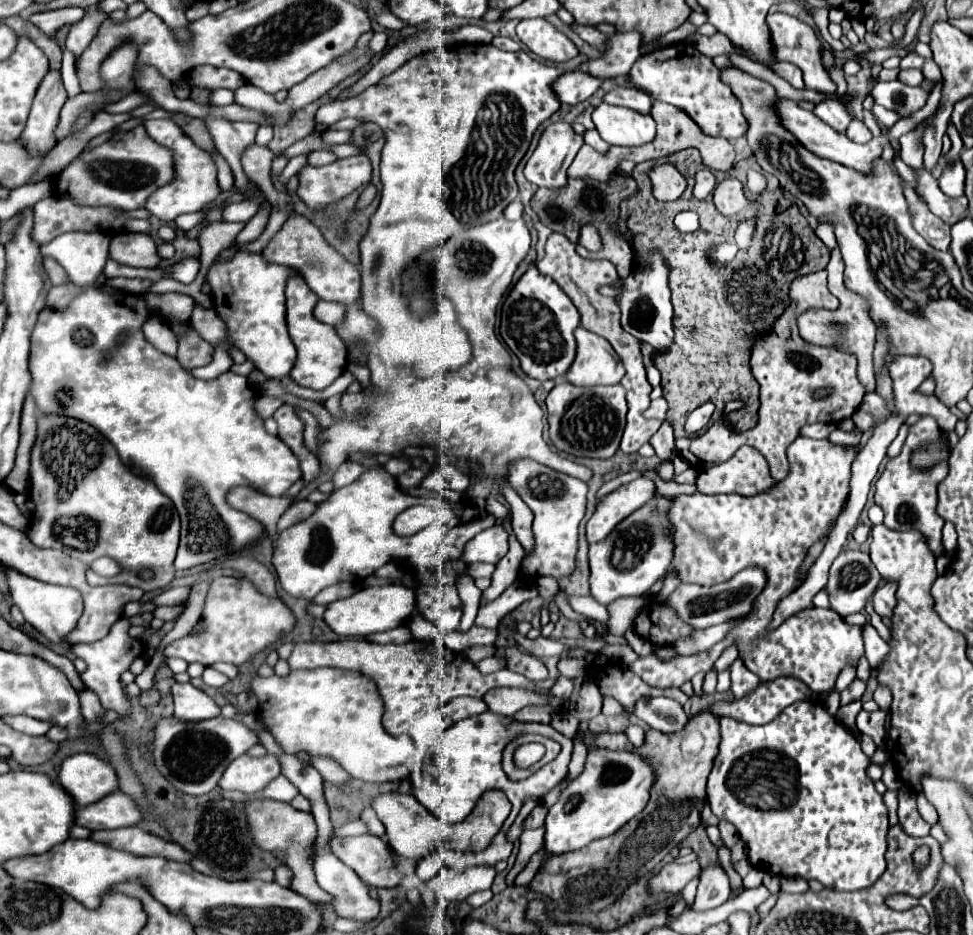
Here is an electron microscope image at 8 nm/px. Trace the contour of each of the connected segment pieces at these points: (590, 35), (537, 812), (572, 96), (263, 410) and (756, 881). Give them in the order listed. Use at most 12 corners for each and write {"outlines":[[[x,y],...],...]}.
{"outlines":[[[575,25],[575,31],[587,43],[603,51],[605,39],[603,33],[593,27]],[[535,807],[523,821],[523,829],[541,827],[547,815],[545,807]],[[575,69],[553,83],[561,103],[591,97],[605,79]],[[259,397],[255,409],[263,419],[273,417],[279,405],[279,397]],[[753,867],[745,879],[743,885],[759,887],[763,881],[765,871],[759,871]]]}

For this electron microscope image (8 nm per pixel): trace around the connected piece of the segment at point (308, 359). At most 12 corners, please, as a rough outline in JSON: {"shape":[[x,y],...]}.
{"shape":[[303,277],[287,283],[287,327],[297,349],[291,379],[319,391],[347,367],[319,297]]}

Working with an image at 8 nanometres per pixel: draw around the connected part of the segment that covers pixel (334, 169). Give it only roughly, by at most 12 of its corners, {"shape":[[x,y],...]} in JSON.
{"shape":[[359,153],[299,171],[297,195],[325,207],[365,185],[371,163]]}

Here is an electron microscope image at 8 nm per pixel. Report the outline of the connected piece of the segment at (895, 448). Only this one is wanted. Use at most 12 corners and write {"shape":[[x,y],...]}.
{"shape":[[904,423],[897,437],[887,449],[888,458],[899,455],[908,435],[909,425]]}

